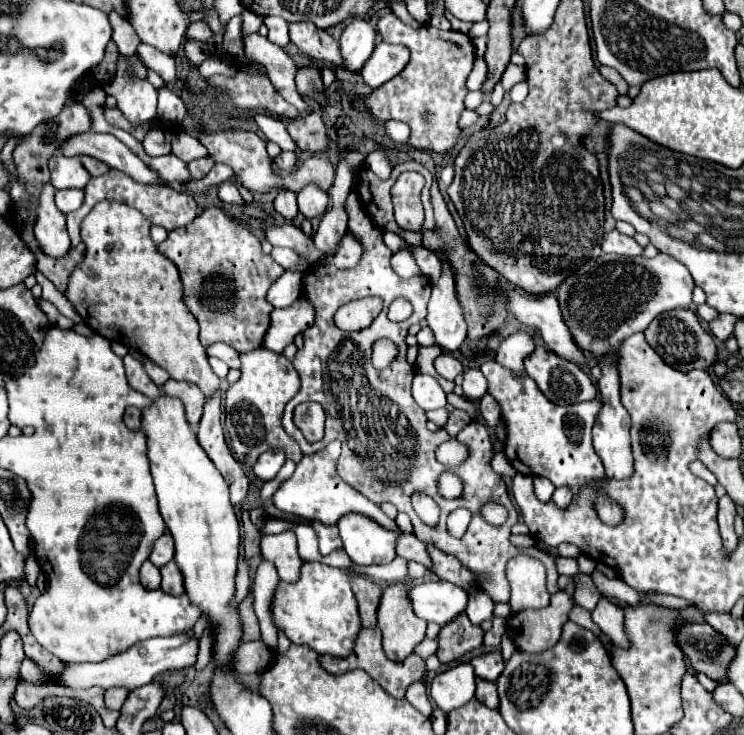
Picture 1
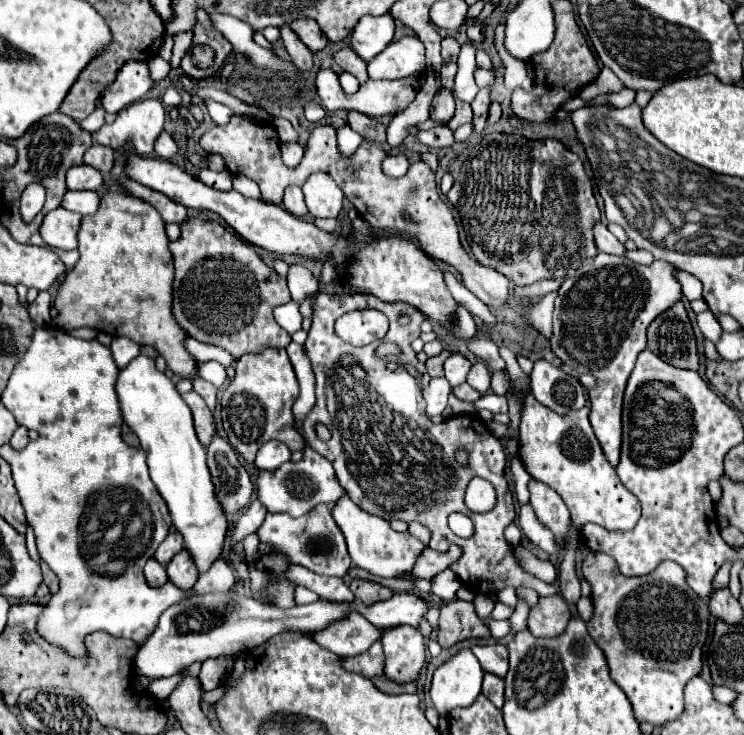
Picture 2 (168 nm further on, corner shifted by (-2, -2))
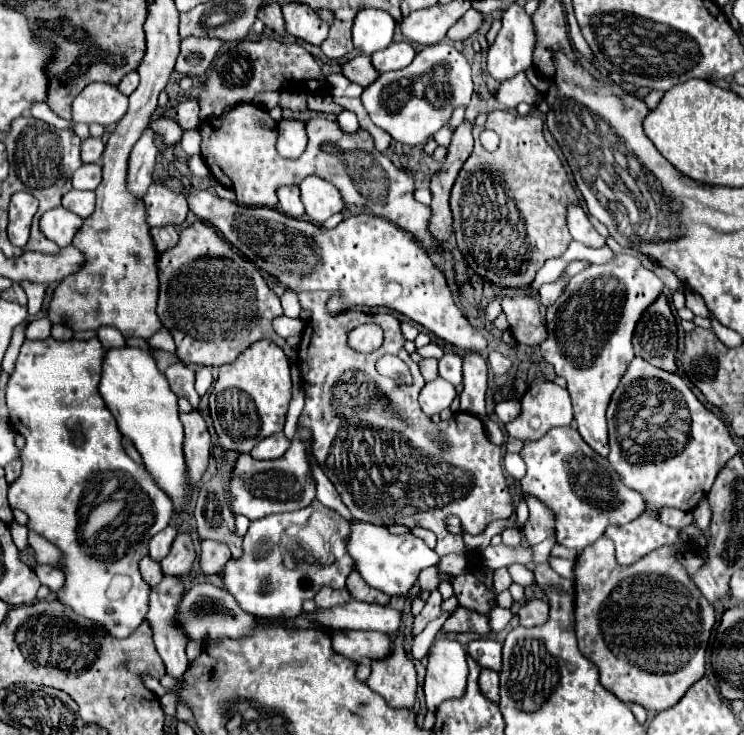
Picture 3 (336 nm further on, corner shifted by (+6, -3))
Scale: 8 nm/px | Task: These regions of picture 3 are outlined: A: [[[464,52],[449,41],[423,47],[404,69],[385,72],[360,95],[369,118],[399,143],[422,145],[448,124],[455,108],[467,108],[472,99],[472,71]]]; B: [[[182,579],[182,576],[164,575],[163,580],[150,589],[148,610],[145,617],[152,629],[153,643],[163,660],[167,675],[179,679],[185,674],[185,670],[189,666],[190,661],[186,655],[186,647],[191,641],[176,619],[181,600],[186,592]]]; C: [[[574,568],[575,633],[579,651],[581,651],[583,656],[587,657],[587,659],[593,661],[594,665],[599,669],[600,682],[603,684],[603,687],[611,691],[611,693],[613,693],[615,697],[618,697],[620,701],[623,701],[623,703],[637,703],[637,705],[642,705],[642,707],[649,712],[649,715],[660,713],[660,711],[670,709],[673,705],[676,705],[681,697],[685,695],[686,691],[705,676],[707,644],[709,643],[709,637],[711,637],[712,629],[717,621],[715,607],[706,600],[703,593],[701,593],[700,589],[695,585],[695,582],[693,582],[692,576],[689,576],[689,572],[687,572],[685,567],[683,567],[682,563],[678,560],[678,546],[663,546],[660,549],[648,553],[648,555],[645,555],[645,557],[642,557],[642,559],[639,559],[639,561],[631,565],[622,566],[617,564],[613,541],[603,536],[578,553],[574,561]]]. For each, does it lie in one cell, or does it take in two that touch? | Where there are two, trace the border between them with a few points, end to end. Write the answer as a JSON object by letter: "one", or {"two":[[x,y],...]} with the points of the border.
{"A":"one","B":"one","C":"one"}

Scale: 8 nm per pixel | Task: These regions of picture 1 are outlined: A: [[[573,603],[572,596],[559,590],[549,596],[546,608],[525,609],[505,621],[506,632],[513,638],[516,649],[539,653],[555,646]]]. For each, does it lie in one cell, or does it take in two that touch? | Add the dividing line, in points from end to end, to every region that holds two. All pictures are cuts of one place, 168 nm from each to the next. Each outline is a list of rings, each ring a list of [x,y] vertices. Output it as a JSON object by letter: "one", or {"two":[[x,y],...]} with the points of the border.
{"A":"one"}

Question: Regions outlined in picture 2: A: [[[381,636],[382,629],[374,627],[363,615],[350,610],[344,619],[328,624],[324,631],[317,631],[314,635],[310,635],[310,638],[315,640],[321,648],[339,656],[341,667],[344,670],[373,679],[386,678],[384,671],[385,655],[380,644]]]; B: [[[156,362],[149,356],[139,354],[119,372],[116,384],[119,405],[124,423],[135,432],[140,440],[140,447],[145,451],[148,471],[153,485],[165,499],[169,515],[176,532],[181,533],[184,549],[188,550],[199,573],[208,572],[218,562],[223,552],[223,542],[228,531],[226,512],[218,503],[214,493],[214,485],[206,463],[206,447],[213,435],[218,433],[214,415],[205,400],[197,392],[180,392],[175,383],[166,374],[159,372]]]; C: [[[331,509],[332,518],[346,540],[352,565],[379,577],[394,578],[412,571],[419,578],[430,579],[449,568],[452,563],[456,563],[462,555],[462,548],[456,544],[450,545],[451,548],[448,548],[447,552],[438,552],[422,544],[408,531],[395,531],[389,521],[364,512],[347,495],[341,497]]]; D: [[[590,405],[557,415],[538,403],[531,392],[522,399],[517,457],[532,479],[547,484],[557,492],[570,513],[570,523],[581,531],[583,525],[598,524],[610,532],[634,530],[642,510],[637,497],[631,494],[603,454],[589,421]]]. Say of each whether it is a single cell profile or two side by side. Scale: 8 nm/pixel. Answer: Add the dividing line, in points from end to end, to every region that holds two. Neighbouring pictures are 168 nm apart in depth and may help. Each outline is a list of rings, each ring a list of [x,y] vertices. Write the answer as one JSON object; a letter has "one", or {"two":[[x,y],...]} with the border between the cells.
{"A":{"two":[[379,641],[374,642],[366,651],[360,654],[340,658]]},"B":{"two":[[180,394],[191,412],[196,438],[205,447]]},"C":{"two":[[426,547],[416,558],[412,570]]},"D":"one"}

